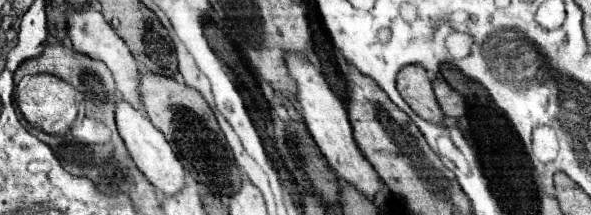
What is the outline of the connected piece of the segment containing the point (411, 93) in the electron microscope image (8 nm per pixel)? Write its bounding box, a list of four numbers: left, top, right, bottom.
[397,65,443,123]

